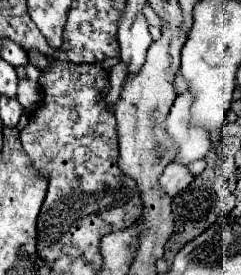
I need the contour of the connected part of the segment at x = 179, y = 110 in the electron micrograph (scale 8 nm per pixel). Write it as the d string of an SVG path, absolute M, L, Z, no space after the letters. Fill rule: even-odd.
M184 91L176 97L174 107L170 109L170 115L166 119L166 131L178 145L178 153L174 157L174 161L178 163L192 163L196 159L202 159L210 149L210 131L204 131L202 127L192 127L190 107L192 95Z

